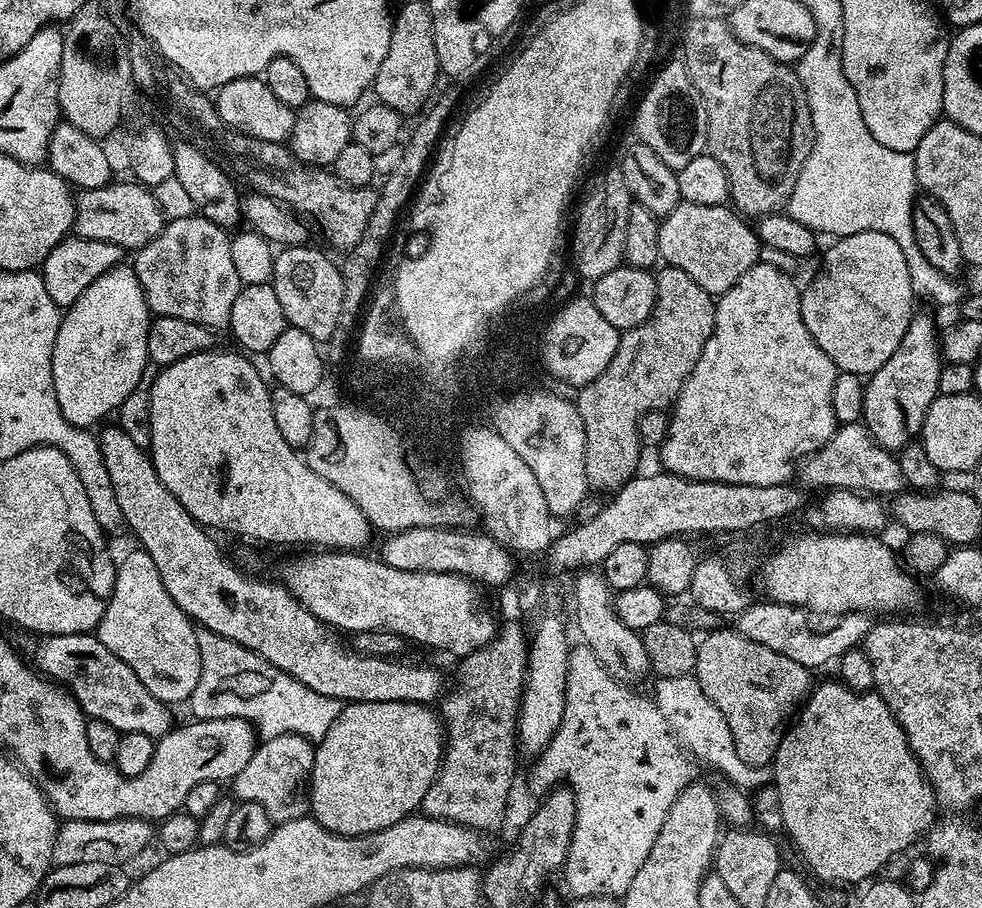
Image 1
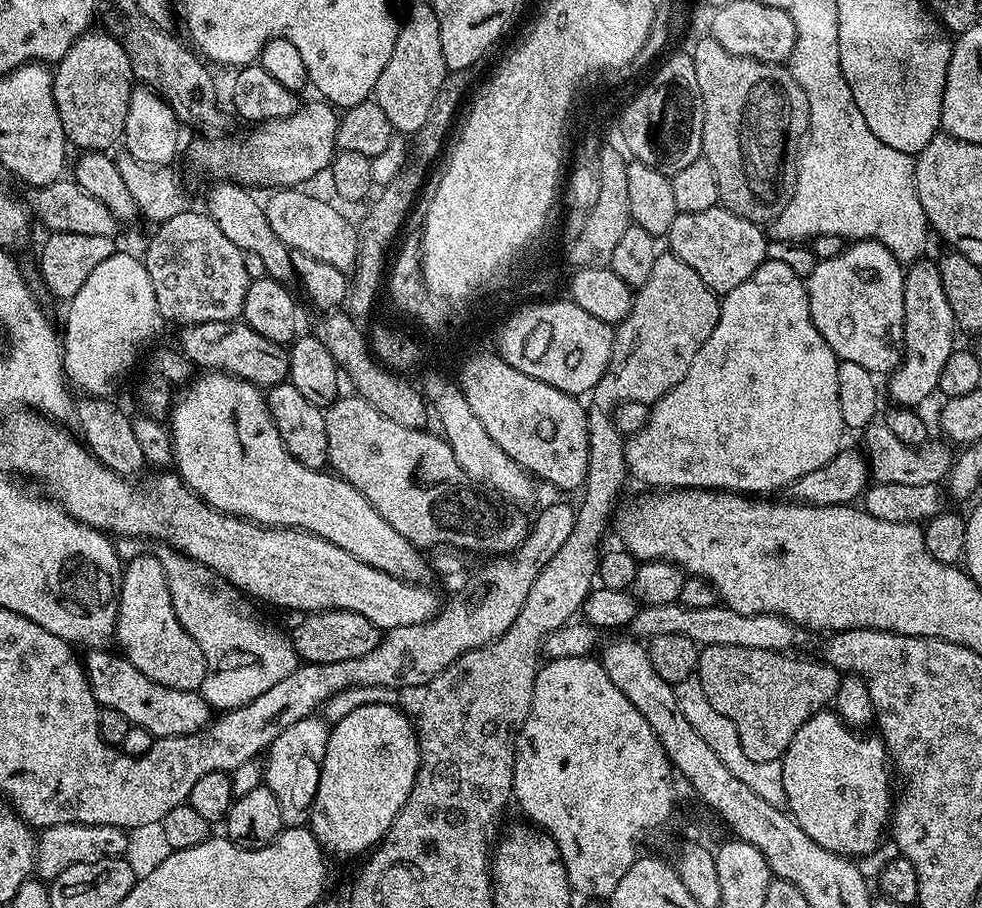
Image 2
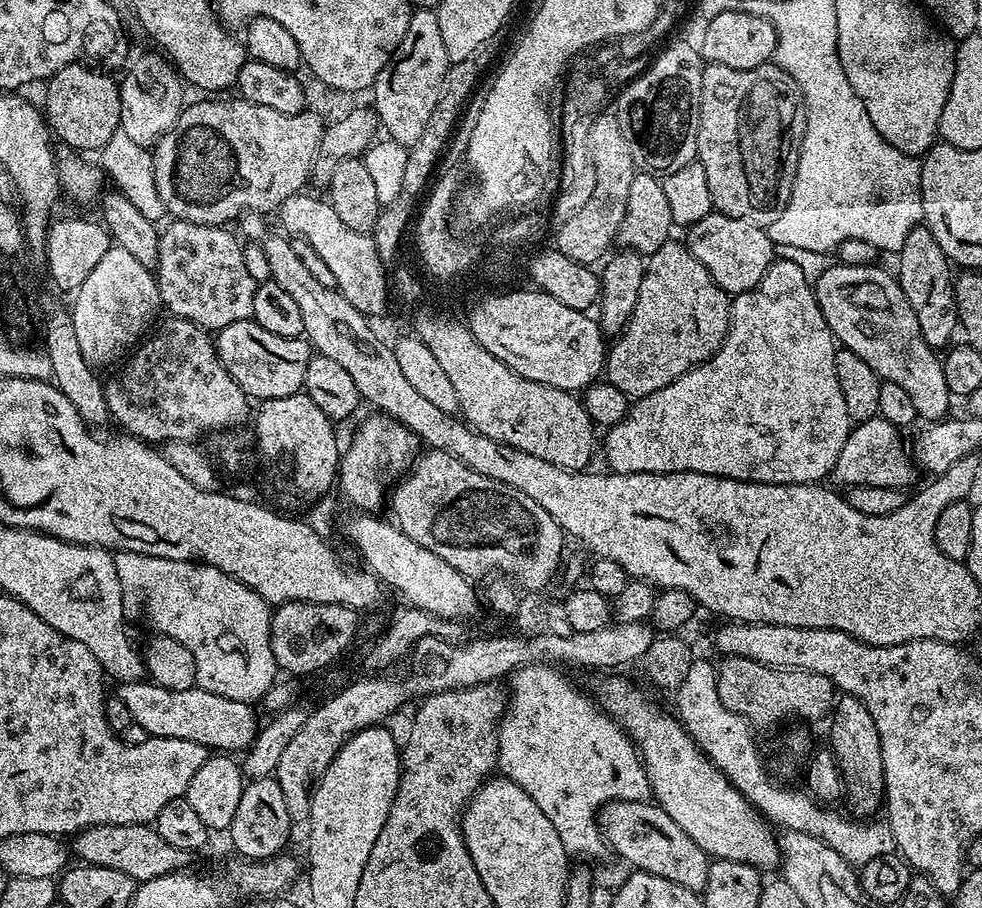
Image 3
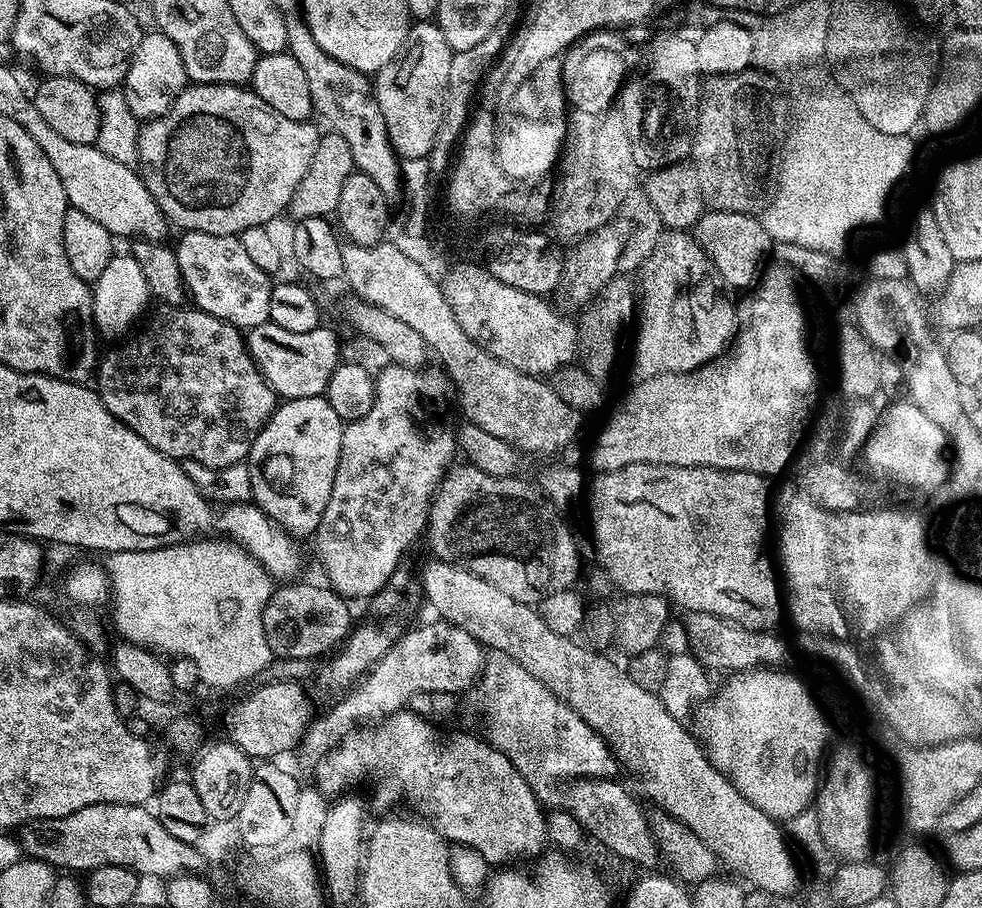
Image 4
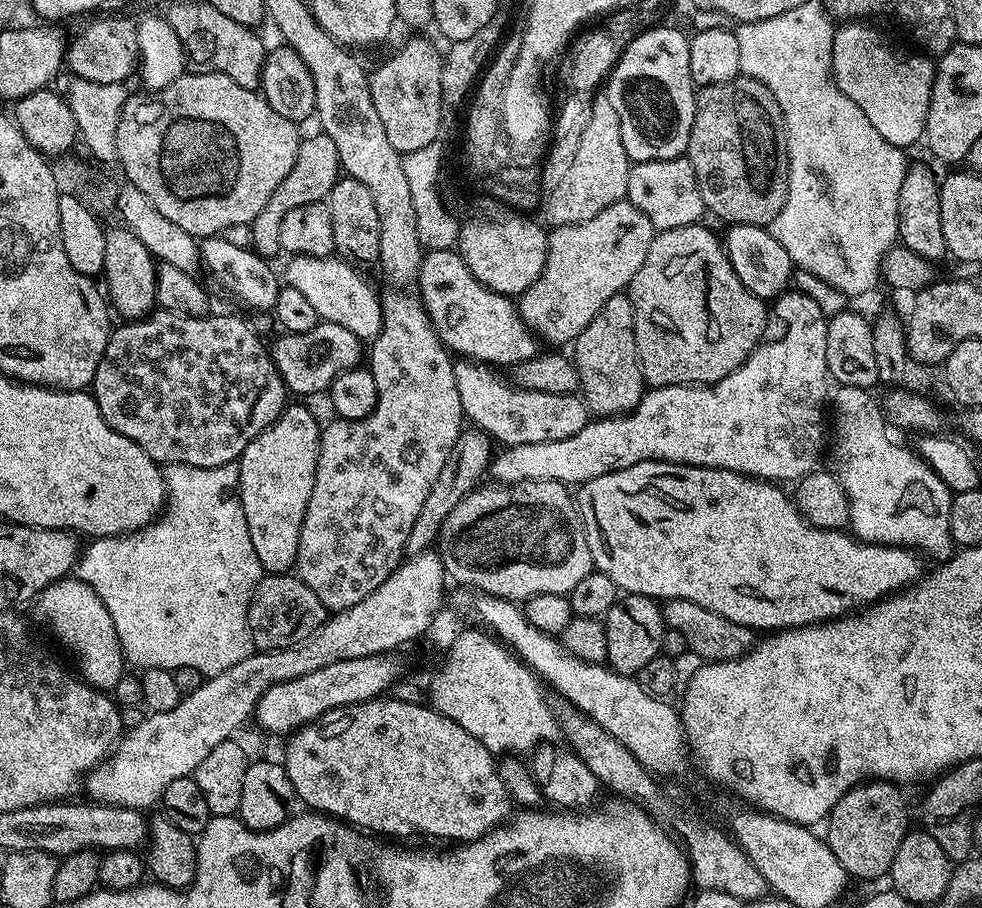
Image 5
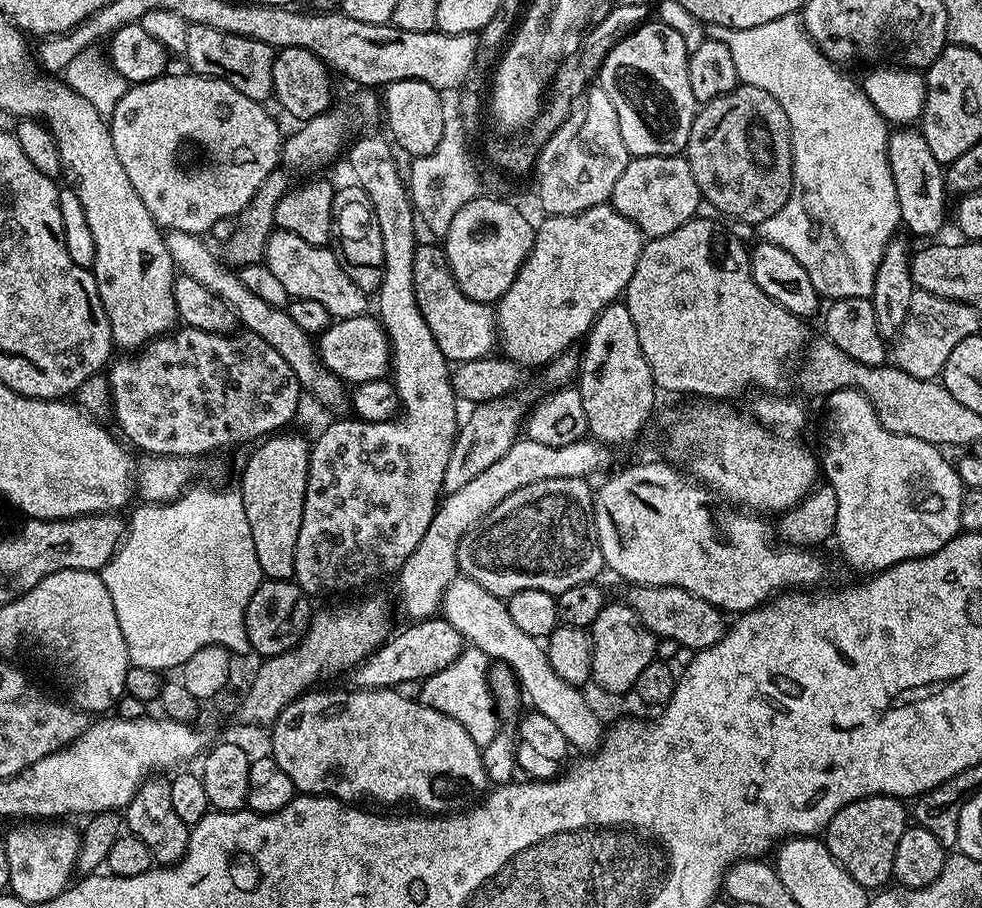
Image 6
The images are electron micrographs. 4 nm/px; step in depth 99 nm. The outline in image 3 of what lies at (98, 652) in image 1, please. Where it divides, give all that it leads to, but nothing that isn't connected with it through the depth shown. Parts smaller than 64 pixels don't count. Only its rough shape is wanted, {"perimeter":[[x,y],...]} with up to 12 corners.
{"perimeter":[[143,679],[118,695],[150,736],[240,754],[252,704]]}

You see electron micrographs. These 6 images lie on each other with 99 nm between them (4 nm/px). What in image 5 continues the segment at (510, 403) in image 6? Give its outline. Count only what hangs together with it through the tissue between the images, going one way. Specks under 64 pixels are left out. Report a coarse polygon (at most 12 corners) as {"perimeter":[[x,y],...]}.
{"perimeter":[[465,427],[427,496],[405,557],[437,543],[450,510],[483,481],[492,437]]}

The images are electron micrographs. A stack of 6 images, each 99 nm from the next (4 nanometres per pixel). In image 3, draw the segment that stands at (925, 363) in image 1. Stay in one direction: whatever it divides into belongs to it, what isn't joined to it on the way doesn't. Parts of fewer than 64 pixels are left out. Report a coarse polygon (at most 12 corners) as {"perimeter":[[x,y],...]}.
{"perimeter":[[926,226],[908,230],[898,279],[922,338],[958,332],[953,265]]}

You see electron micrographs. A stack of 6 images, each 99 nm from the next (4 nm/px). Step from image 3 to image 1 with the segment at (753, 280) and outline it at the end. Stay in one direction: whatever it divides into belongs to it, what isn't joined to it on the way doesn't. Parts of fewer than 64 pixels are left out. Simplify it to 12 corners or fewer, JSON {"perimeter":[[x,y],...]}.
{"perimeter":[[723,204],[660,220],[660,260],[718,298],[761,259]]}

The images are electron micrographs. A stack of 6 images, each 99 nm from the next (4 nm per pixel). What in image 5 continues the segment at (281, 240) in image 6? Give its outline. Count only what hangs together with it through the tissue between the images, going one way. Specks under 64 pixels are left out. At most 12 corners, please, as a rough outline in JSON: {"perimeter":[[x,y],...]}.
{"perimeter":[[292,256],[285,285],[361,342],[382,330],[377,289],[347,260]]}

